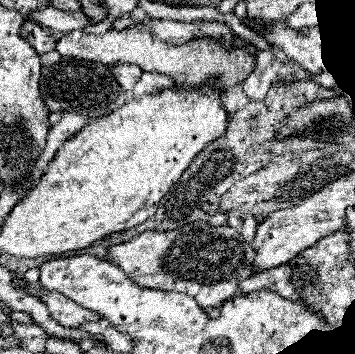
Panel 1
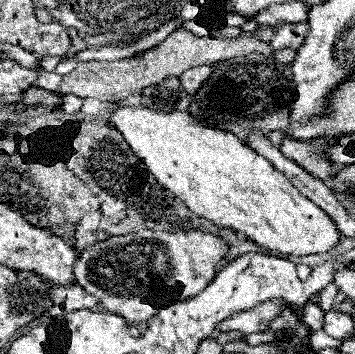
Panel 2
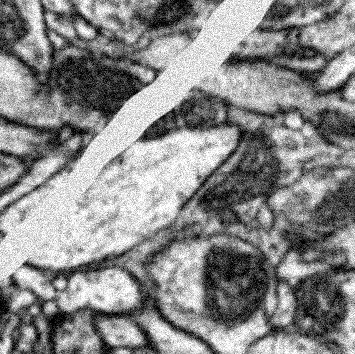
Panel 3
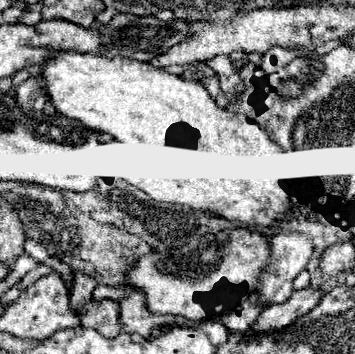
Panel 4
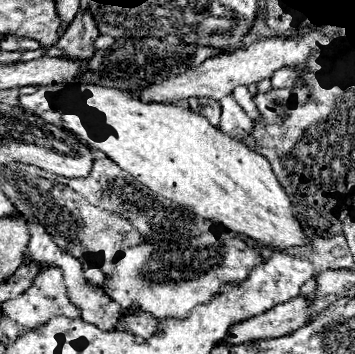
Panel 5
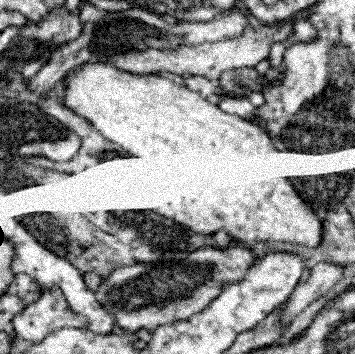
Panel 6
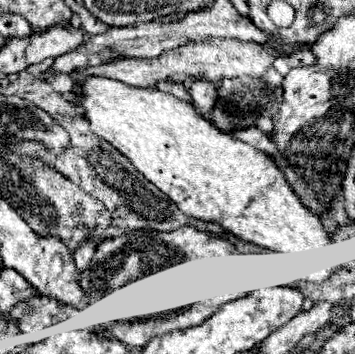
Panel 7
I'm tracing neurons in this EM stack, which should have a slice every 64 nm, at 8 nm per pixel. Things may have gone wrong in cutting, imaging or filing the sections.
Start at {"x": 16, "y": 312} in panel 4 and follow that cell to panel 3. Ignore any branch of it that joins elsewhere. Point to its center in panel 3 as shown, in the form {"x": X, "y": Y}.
{"x": 283, "y": 316}

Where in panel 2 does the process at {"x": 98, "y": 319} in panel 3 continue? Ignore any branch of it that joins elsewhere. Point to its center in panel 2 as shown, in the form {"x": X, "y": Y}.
{"x": 257, "y": 320}

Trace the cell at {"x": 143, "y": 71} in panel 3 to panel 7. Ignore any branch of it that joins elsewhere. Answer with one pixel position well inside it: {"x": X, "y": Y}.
{"x": 204, "y": 95}

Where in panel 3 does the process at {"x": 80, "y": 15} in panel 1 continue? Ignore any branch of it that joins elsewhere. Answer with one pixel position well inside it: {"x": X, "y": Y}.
{"x": 55, "y": 2}

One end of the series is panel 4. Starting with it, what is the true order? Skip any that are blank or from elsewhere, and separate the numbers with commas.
4, 5, 6, 7, 1, 2, 3

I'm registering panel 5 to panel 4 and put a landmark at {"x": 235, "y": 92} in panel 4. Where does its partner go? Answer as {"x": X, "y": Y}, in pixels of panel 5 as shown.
{"x": 236, "y": 123}

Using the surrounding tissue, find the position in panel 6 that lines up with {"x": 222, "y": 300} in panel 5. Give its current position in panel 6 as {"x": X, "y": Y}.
{"x": 227, "y": 307}

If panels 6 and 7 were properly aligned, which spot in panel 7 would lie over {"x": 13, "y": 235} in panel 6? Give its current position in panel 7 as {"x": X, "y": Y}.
{"x": 8, "y": 223}

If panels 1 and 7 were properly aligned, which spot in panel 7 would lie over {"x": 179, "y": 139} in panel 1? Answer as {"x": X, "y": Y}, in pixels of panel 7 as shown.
{"x": 142, "y": 137}

